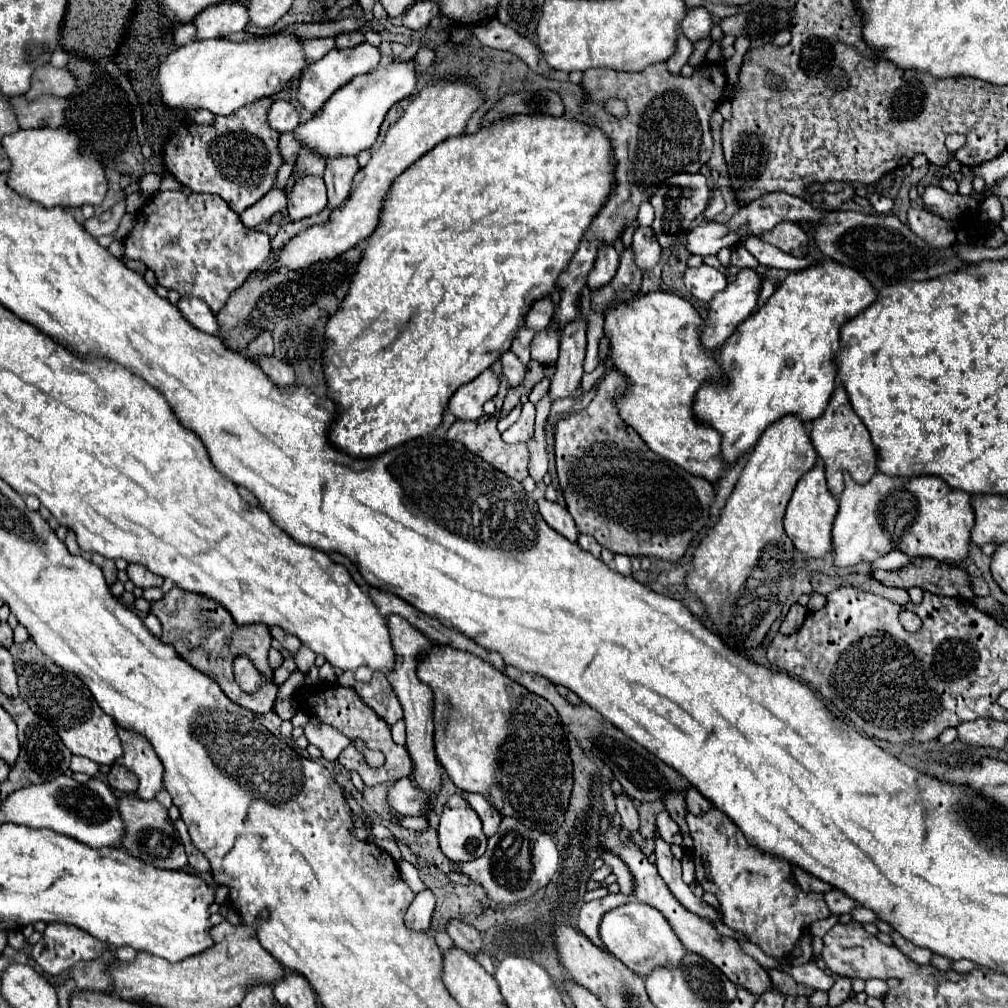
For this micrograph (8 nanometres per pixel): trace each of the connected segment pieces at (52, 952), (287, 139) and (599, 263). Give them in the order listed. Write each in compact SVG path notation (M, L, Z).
M48 923L42 939L32 947L32 959L50 975L64 973L78 961L92 961L108 945L90 939L90 935L78 927Z
M282 133L280 135L280 151L284 155L284 161L296 161L300 147L302 145L298 143L298 139L294 139L294 133Z
M600 243L598 245L598 259L594 261L594 267L588 275L588 287L596 289L596 287L610 283L610 279L614 277L616 269L618 269L618 259L620 257L618 257L614 245Z

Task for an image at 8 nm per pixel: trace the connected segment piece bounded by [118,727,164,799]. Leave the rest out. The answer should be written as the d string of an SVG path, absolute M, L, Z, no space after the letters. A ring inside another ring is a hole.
M120 727L118 735L124 747L124 755L118 759L118 763L122 763L124 767L128 767L138 775L140 799L154 799L154 795L162 789L162 773L164 773L158 755L142 735Z

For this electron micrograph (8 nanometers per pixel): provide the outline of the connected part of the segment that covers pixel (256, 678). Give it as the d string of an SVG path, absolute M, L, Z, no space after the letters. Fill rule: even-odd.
M238 657L234 661L234 675L236 675L238 685L244 691L256 691L256 689L260 689L266 683L264 677L254 669L250 659L244 659L244 657Z

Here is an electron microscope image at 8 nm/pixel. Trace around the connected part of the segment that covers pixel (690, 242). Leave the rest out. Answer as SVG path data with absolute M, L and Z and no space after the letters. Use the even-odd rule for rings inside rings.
M704 221L686 235L686 249L692 255L716 255L722 247L734 247L738 241L742 241L742 233L730 231L722 223Z

